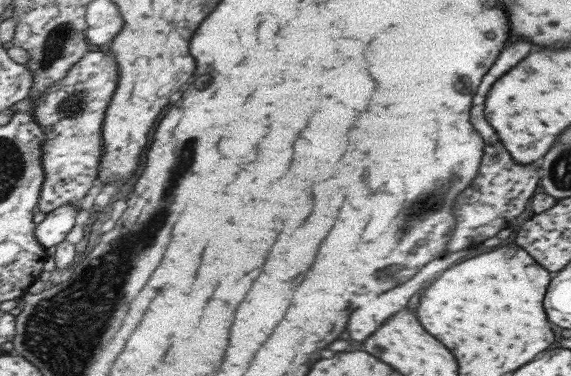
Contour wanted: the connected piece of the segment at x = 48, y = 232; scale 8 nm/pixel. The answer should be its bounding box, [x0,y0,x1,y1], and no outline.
[34,205,78,249]

